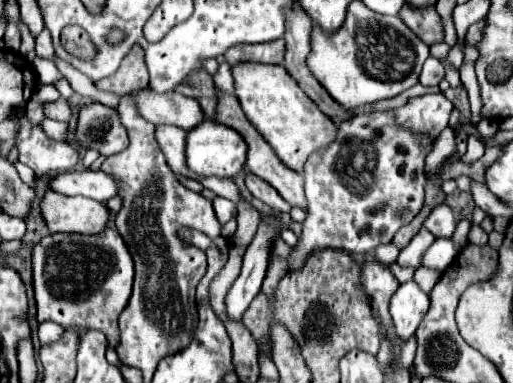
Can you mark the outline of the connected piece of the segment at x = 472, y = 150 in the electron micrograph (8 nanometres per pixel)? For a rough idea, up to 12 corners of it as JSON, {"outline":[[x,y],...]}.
{"outline":[[469,136],[463,162],[475,162],[483,156],[485,146]]}

